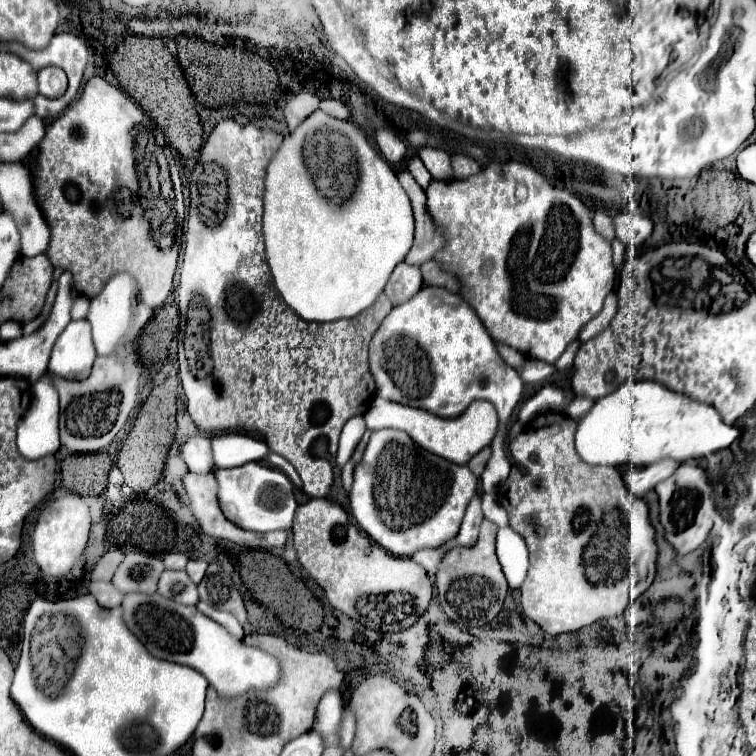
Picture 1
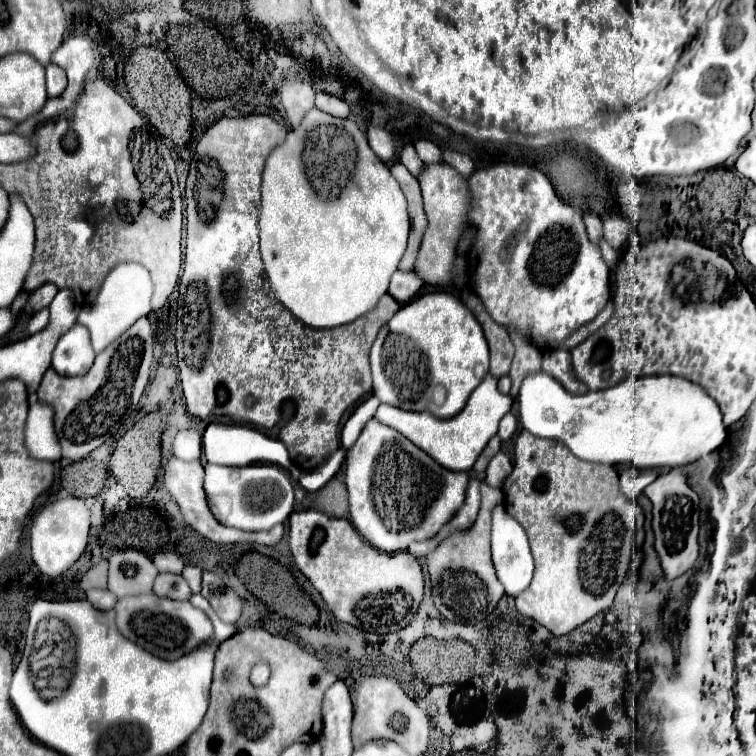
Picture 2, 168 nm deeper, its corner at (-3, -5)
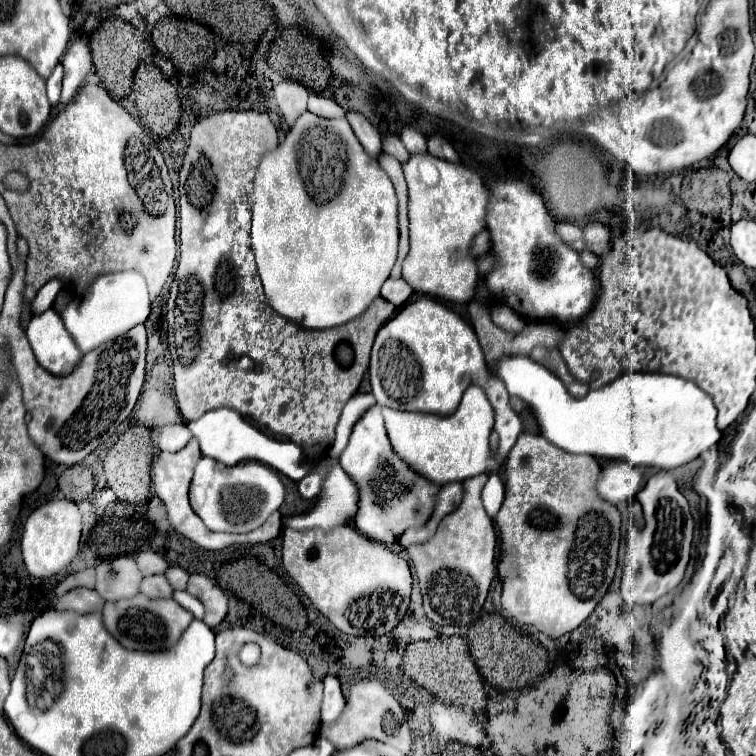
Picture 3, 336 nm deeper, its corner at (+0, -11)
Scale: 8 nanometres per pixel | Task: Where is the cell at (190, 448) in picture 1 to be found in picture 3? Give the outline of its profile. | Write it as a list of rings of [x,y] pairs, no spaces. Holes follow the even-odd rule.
[[[167,424],[161,430],[159,448],[165,452],[179,452],[181,448],[185,448],[185,444],[189,444],[191,438],[193,434],[185,424]]]

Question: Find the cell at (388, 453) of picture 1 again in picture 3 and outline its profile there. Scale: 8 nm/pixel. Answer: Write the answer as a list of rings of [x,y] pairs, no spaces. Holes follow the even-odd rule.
[[[379,404],[369,408],[353,426],[349,444],[341,454],[341,468],[359,490],[359,504],[353,522],[355,528],[369,540],[393,546],[405,530],[421,528],[425,526],[425,520],[433,516],[433,504],[437,504],[437,492],[441,486],[411,470],[409,464],[393,452]]]

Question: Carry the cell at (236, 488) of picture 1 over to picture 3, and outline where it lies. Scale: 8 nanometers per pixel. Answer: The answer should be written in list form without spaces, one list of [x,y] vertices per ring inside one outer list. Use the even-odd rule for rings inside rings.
[[[201,458],[189,488],[189,500],[195,514],[213,532],[251,532],[285,502],[285,486],[279,474],[261,462],[243,462],[225,466],[211,458]]]

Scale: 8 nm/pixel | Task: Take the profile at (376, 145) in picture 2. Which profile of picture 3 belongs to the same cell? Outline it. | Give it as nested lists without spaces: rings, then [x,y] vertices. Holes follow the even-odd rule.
[[[347,112],[347,120],[355,132],[355,136],[359,138],[361,146],[365,148],[365,152],[369,152],[369,156],[379,156],[383,152],[381,148],[381,134],[369,124],[369,120],[357,112]]]

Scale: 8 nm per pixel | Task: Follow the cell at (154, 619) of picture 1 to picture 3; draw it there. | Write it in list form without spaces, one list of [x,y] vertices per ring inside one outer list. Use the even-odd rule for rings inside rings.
[[[143,594],[129,600],[107,602],[103,608],[105,628],[129,650],[169,650],[177,644],[177,638],[181,638],[181,632],[185,632],[193,620],[195,616],[181,608],[175,600],[149,600]]]

